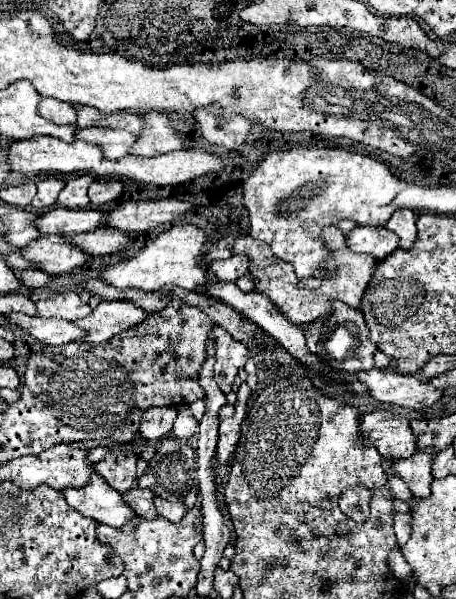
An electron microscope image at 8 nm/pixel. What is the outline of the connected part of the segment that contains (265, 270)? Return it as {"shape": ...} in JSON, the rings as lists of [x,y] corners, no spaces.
{"shape":[[[329,226],[321,232],[325,244],[329,246],[329,250],[333,252],[333,258],[329,262],[325,262],[325,268],[335,270],[335,276],[323,280],[323,284],[317,289],[299,288],[296,286],[297,278],[293,272],[293,266],[289,266],[287,262],[279,260],[277,256],[273,256],[269,252],[269,248],[265,248],[265,244],[253,240],[251,236],[241,236],[233,242],[233,254],[245,254],[251,260],[249,266],[249,274],[255,280],[255,286],[259,292],[267,294],[271,301],[295,324],[309,324],[317,318],[323,318],[331,312],[331,304],[335,300],[345,302],[351,308],[359,308],[363,292],[367,288],[369,278],[373,276],[373,270],[377,270],[379,260],[373,258],[371,254],[357,254],[347,246],[345,234],[337,228],[337,226]]]}

